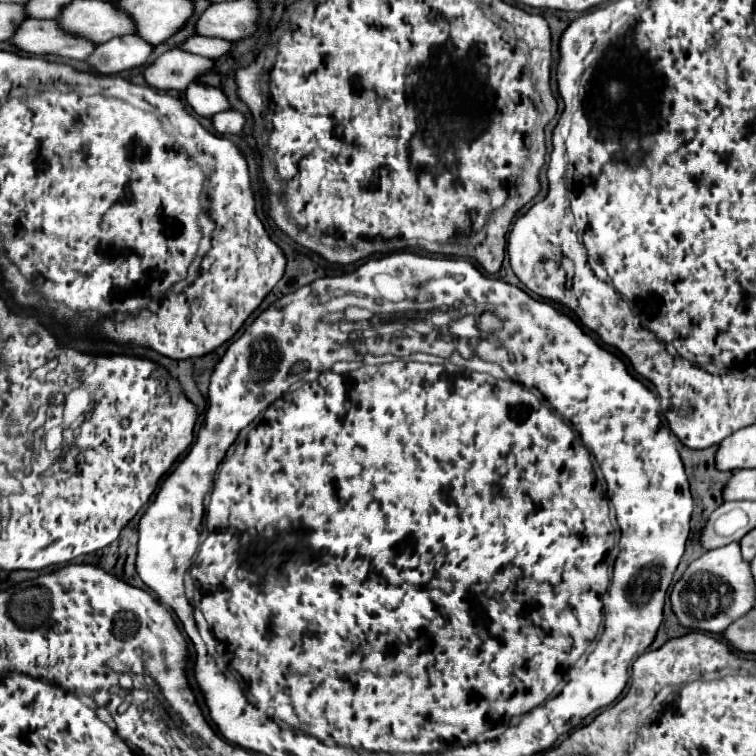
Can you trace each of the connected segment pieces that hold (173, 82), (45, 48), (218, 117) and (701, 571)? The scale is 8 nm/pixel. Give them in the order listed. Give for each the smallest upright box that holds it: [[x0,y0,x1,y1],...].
[[143,50,213,90],[11,18,95,60],[211,110,245,134],[671,544,753,634]]

